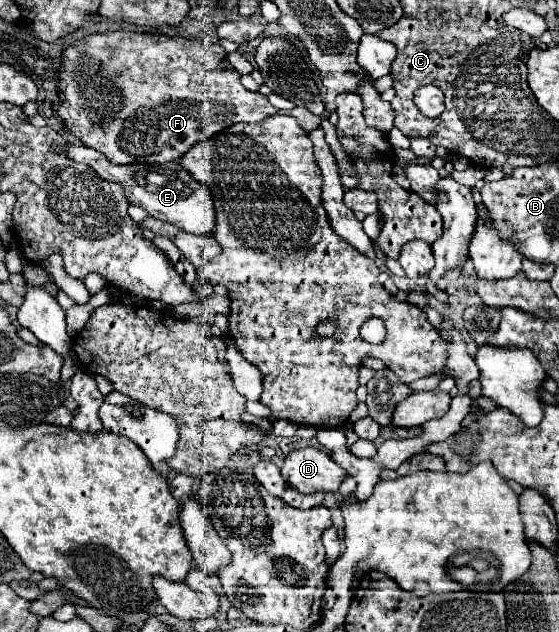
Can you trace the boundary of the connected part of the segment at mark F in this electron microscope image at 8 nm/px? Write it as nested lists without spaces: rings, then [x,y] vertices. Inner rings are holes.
[[[107,32],[107,34],[91,34],[85,36],[81,40],[77,40],[77,44],[69,46],[63,52],[63,66],[61,66],[61,74],[59,74],[59,90],[61,90],[61,104],[57,110],[57,118],[59,122],[63,122],[69,132],[73,132],[85,146],[95,148],[99,152],[103,152],[111,162],[115,164],[155,164],[155,162],[171,162],[171,160],[179,160],[179,156],[183,156],[189,146],[207,140],[209,136],[229,128],[231,124],[237,122],[261,122],[267,116],[275,114],[277,110],[267,102],[267,98],[259,92],[249,92],[247,88],[243,88],[243,84],[239,82],[241,74],[235,72],[229,62],[225,66],[225,50],[217,44],[217,42],[201,42],[201,40],[189,40],[189,38],[181,38],[181,36],[165,36],[165,34],[145,34],[145,32]]]

